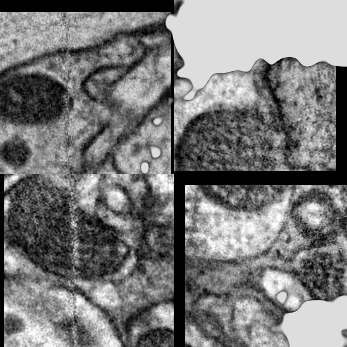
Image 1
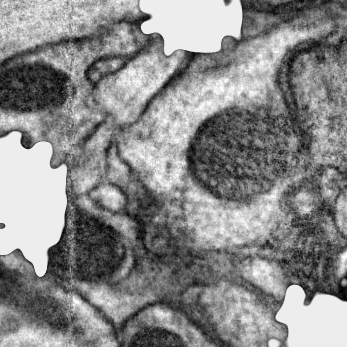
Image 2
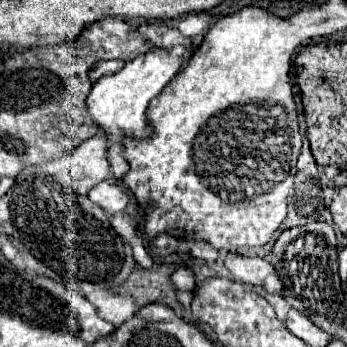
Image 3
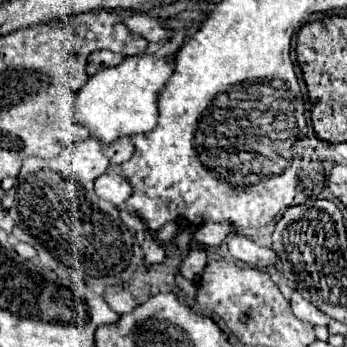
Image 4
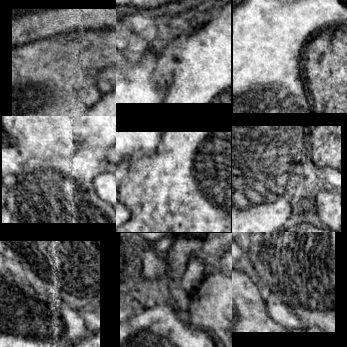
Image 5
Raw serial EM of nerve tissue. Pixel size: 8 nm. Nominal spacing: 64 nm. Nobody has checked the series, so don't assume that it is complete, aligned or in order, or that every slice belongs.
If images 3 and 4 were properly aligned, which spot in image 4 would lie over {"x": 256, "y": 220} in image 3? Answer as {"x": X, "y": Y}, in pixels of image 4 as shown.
{"x": 260, "y": 204}

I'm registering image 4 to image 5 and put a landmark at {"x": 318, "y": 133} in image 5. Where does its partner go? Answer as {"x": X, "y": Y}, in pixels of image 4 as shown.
{"x": 323, "y": 104}

